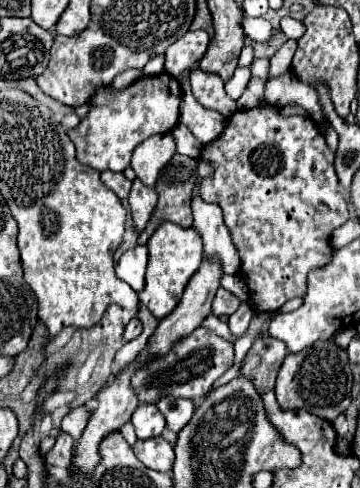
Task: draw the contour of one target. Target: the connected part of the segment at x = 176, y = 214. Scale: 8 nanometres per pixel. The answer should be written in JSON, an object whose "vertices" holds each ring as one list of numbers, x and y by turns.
{"vertices":[[175,154,169,160,169,164,165,164,165,168,161,170,161,176,159,176,159,180,155,184,155,190,159,194,159,202,157,202,157,208,151,214,151,220,147,222,145,230,139,234,139,240,137,240,139,244,147,244,151,234,163,222,175,222,175,224,179,224,183,228,191,228,191,222,193,222,193,216,191,216,191,196,193,196,195,178,197,178,197,160,195,158]]}

